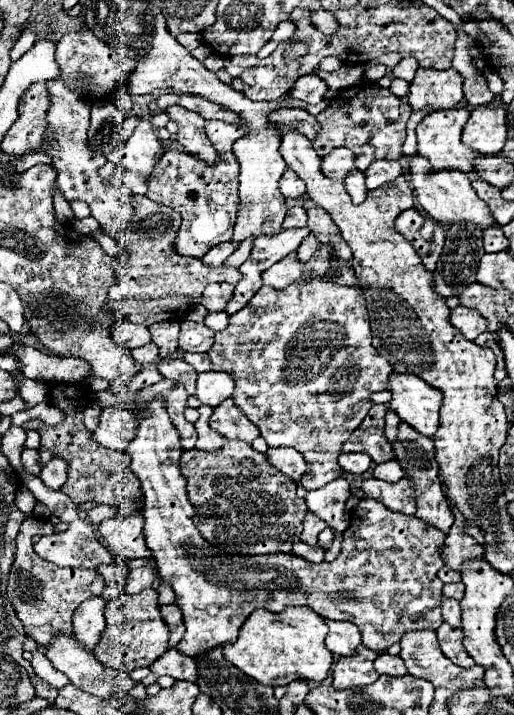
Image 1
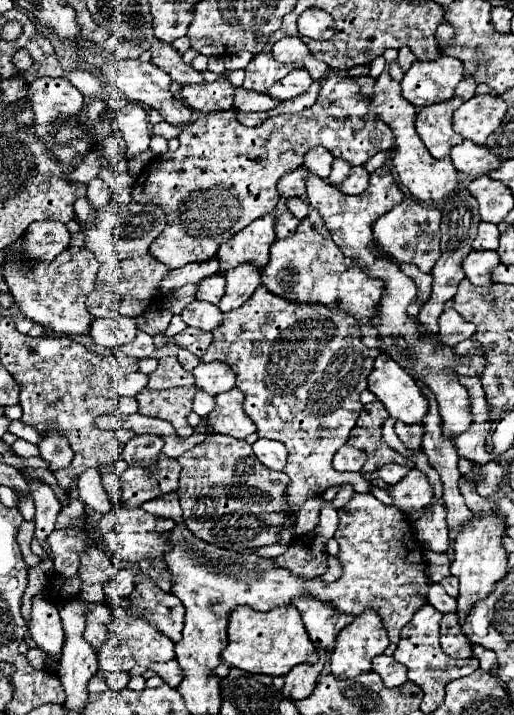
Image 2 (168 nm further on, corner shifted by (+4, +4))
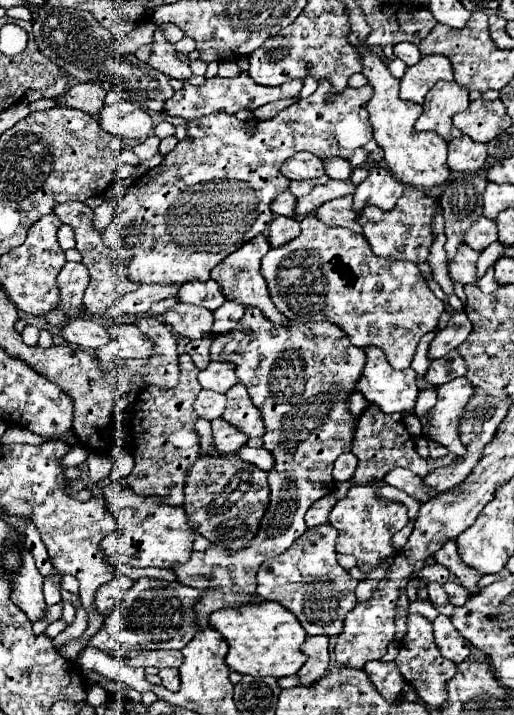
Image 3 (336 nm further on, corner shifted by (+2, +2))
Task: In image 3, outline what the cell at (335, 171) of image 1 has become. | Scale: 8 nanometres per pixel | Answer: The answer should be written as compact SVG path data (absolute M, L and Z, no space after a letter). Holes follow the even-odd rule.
M297 152L295 156L283 162L281 172L283 176L287 176L287 180L309 180L309 178L323 176L325 168L323 168L323 160L317 158L315 154Z

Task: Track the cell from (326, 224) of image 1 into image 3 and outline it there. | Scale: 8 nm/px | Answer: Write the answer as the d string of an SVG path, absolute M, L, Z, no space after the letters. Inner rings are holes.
M281 192L273 202L271 202L271 210L279 216L293 216L295 212L295 196L291 196L291 192Z

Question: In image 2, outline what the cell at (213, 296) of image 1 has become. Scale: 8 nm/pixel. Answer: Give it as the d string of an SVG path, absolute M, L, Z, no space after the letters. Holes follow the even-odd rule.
M209 276L209 278L201 280L195 298L207 300L211 304L219 304L223 294L225 294L225 278L223 276Z

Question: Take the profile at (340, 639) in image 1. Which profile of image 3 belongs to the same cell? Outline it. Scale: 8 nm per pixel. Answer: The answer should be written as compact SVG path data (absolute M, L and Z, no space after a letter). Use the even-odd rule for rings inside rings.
M321 524L307 530L295 544L263 564L257 574L257 594L263 600L279 602L283 608L293 612L307 634L327 634L337 636L343 630L343 618L355 608L355 588L357 580L339 566L335 552L337 530L331 524Z

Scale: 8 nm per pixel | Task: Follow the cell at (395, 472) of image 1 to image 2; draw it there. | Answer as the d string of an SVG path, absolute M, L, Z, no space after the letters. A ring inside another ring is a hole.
M389 462L389 464L385 464L383 468L377 470L377 476L379 476L385 484L397 484L409 470L411 470L409 466L401 466L401 464Z

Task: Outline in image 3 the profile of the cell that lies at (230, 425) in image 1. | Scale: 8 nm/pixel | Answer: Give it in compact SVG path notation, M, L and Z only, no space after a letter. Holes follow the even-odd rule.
M235 384L231 390L225 392L227 396L227 408L223 412L223 420L245 432L249 438L263 436L265 426L261 412L251 404L251 398L247 394L247 388L243 384Z

